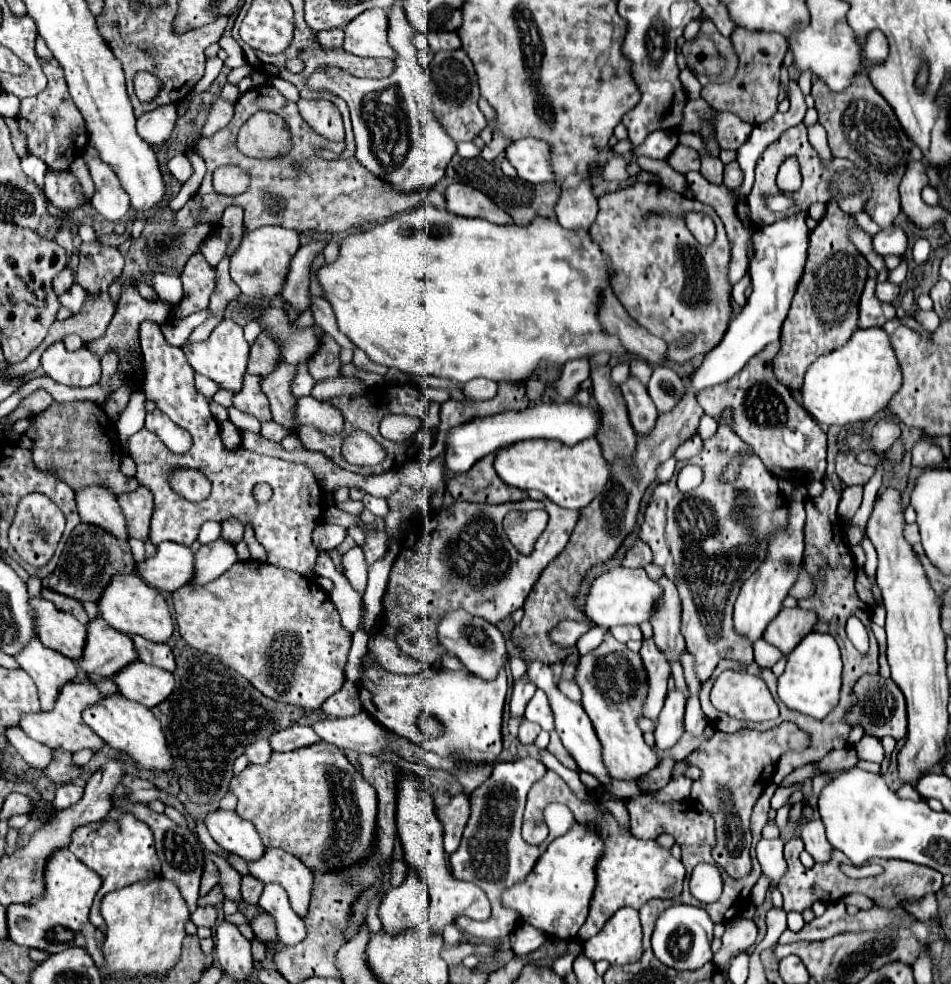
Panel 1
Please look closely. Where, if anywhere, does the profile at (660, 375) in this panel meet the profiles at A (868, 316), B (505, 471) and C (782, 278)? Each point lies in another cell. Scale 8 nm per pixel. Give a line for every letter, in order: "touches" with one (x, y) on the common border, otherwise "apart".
A: apart
B: apart
C: touches (683, 385)

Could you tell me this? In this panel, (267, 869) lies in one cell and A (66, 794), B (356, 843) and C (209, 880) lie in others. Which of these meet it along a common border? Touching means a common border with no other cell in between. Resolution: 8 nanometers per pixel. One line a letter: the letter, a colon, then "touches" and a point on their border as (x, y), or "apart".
A: apart
B: touches (293, 856)
C: apart

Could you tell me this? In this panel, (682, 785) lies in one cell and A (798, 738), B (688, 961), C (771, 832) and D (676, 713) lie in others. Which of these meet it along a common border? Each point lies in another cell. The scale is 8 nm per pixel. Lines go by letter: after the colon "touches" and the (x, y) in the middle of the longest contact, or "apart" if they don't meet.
A: touches (691, 790)
B: apart
C: apart
D: apart

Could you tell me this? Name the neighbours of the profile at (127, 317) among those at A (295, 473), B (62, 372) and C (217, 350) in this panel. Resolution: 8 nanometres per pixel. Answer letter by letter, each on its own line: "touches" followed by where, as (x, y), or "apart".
A: touches (140, 347)
B: touches (92, 351)
C: apart

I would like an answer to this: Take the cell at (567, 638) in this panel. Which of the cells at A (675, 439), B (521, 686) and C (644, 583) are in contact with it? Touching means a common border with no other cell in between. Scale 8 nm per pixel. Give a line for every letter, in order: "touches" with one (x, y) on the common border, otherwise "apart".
A: touches (557, 625)
B: apart
C: touches (591, 619)

